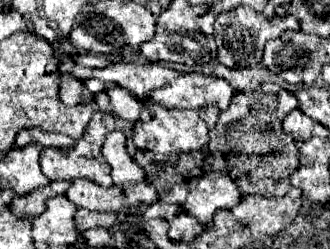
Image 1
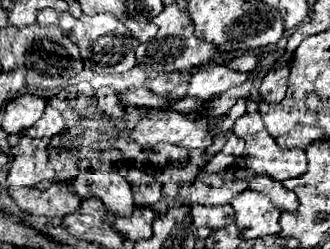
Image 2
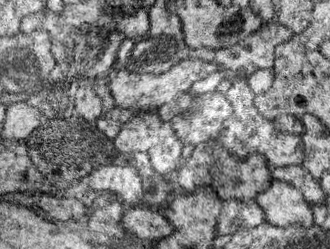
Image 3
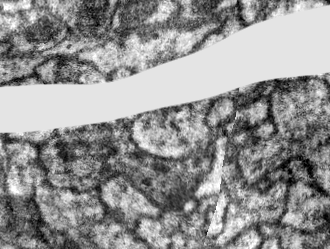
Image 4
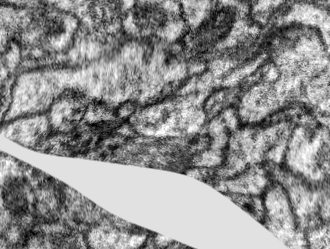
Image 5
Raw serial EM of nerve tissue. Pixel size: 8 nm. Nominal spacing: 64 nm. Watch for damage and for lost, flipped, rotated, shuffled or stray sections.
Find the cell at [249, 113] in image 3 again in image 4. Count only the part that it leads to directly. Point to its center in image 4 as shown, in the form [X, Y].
[245, 209]

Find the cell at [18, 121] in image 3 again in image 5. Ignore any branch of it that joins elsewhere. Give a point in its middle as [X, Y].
[31, 130]

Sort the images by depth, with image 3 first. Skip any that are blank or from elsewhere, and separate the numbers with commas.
3, 2, 1, 4, 5

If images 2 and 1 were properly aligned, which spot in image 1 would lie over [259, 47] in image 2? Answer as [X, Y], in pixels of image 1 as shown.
[89, 48]

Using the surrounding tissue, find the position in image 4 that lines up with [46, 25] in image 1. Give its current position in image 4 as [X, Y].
[270, 10]

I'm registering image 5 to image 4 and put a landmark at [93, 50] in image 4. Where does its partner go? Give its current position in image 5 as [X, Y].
[106, 71]

